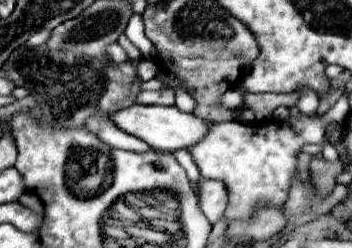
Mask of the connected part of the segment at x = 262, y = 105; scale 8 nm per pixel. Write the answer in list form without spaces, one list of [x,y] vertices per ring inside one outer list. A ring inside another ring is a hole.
[[[246,93],[244,107],[250,107],[256,119],[272,119],[272,111],[279,106],[294,107],[298,93]]]

